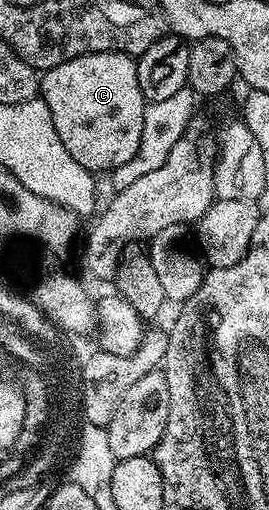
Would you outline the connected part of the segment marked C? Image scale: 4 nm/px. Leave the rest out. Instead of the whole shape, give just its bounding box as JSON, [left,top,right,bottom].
[39,53,147,175]

